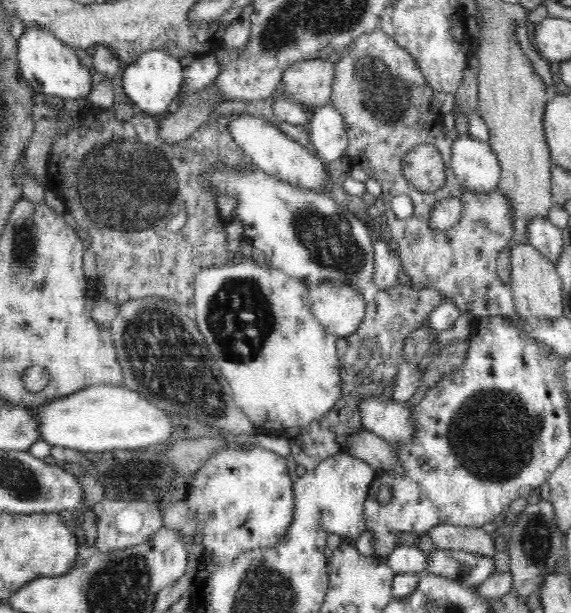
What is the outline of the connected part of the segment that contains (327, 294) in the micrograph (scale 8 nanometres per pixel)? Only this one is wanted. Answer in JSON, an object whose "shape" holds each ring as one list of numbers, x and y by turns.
{"shape":[[323,282,309,287,311,309,321,326,344,338,358,330,368,297,347,283]]}

